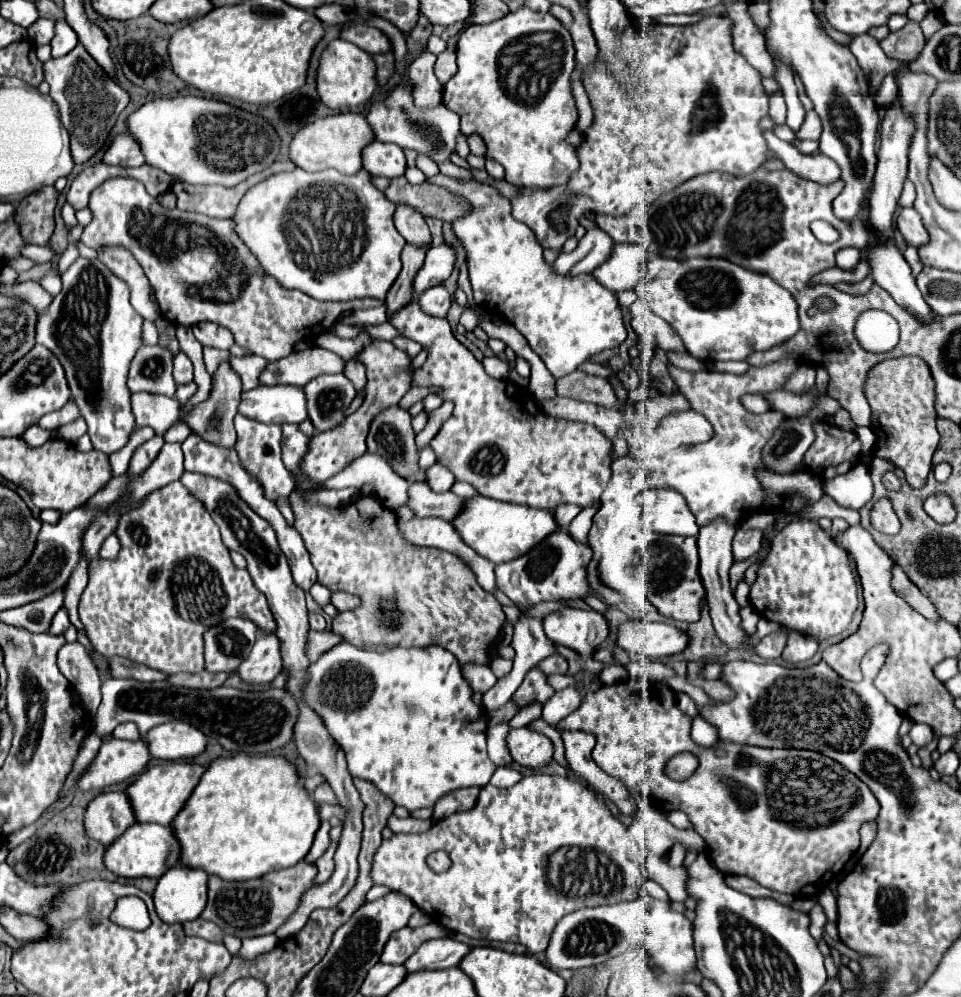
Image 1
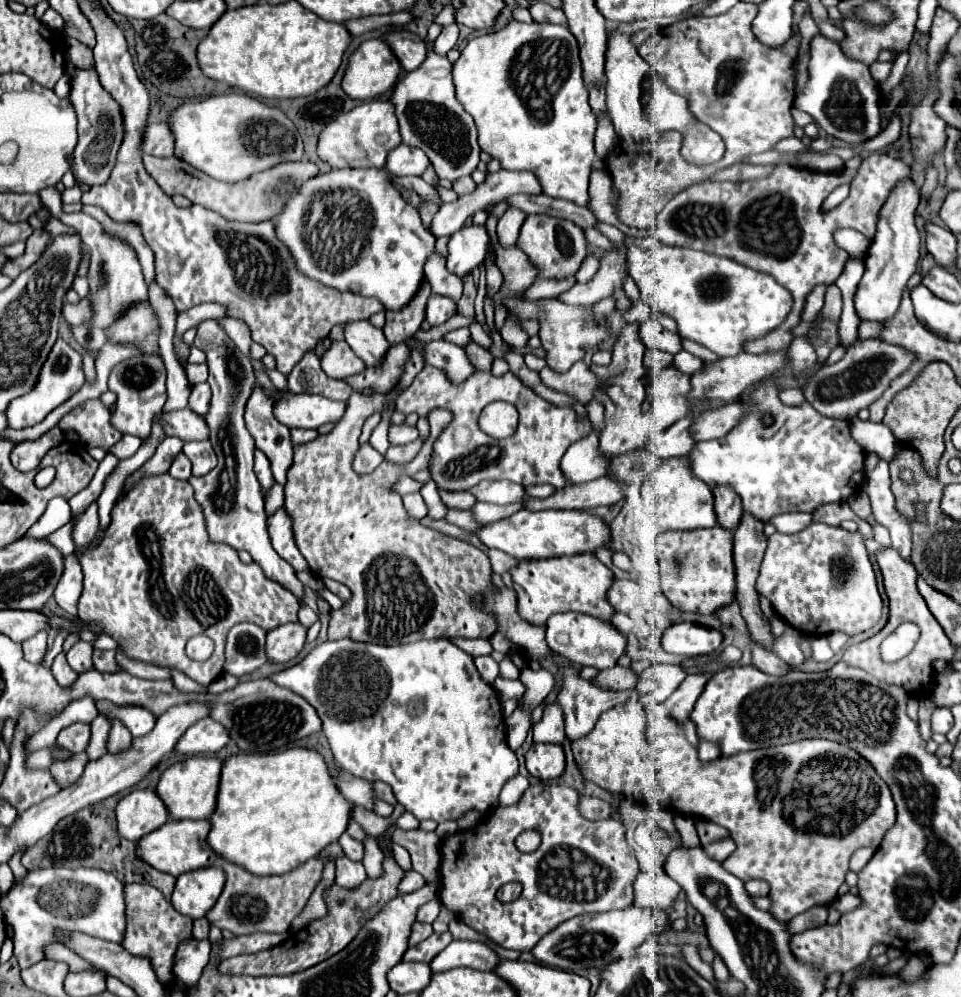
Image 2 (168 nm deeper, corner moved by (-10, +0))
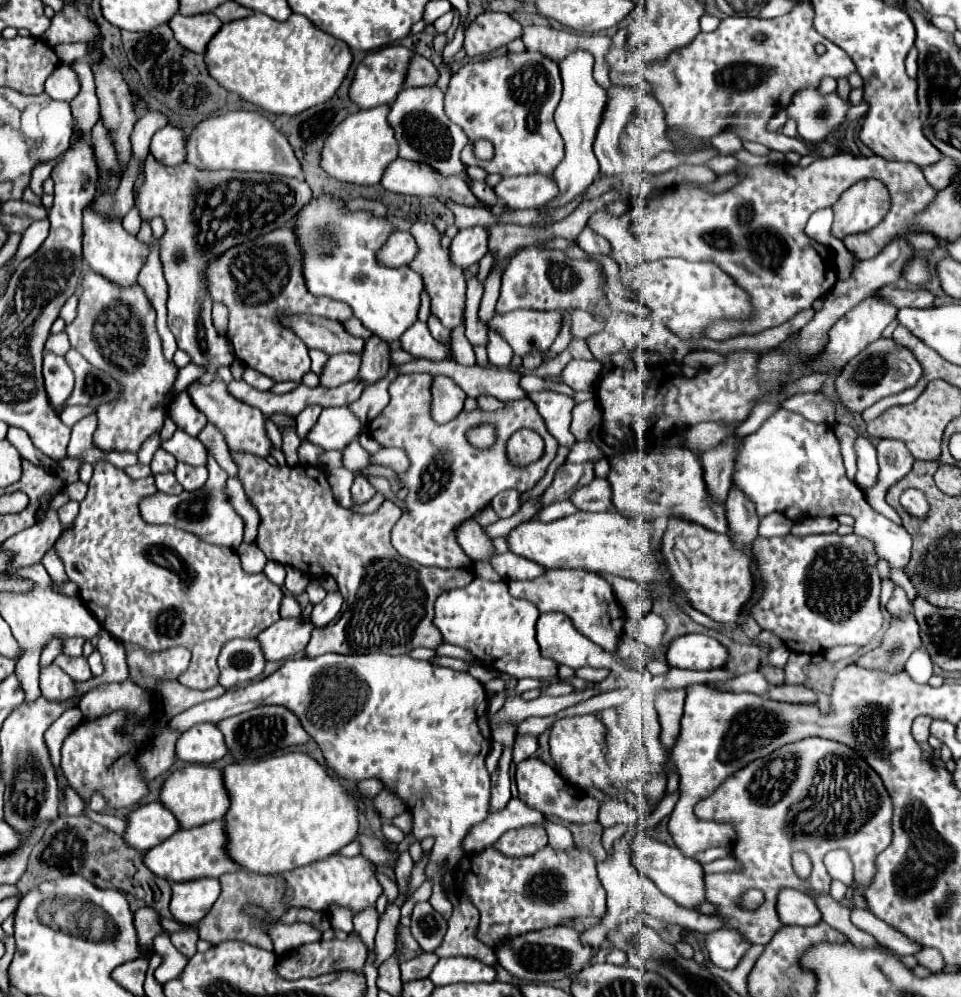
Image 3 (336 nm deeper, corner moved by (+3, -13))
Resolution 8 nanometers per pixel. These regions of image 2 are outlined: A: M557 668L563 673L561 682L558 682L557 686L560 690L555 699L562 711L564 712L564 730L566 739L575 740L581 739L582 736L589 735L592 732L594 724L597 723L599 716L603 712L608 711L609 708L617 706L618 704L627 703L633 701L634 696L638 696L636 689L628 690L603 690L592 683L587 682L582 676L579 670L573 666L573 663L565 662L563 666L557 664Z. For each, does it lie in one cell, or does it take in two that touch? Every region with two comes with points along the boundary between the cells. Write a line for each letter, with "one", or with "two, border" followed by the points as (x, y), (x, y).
A: one

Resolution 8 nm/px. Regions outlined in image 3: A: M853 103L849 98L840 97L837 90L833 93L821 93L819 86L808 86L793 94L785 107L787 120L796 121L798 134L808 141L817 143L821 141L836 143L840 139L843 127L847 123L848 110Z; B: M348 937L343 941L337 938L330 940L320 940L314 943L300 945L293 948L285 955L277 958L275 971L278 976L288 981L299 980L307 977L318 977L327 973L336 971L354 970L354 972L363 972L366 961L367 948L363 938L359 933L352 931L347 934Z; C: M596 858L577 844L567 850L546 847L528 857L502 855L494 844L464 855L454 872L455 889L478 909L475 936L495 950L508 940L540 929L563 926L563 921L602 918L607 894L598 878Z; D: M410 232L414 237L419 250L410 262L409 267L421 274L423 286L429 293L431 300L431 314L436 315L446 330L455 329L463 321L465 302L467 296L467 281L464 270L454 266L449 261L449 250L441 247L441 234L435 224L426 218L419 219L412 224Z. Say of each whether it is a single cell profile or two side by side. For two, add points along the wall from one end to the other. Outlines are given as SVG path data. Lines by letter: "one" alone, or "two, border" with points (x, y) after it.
A: one
B: one
C: one
D: one

